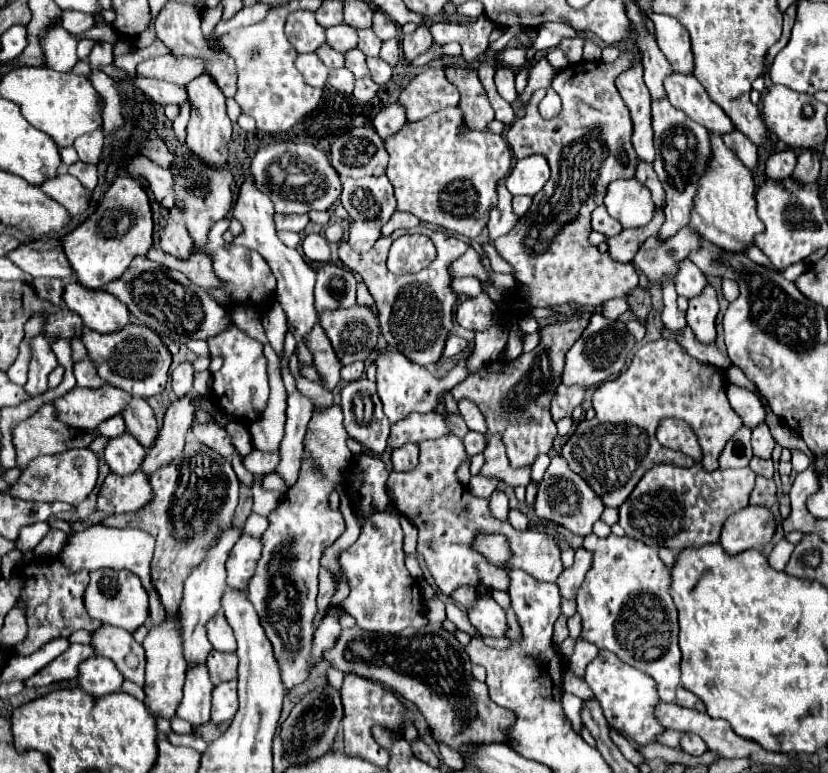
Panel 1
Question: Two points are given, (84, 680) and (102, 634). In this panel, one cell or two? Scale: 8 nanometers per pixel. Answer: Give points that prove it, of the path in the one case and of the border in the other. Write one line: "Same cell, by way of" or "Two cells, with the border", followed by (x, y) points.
Two cells, with the border (96, 656), (107, 657), (107, 659), (113, 661), (113, 663), (117, 666), (117, 669), (121, 671), (122, 676), (125, 676), (126, 680)

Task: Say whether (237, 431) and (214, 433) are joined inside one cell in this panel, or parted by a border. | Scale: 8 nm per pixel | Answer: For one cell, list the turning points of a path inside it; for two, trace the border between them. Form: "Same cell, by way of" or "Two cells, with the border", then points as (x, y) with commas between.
Two cells, with the border (224, 427), (227, 430), (227, 433), (229, 434), (229, 437), (231, 438), (233, 445), (235, 446), (236, 452)

